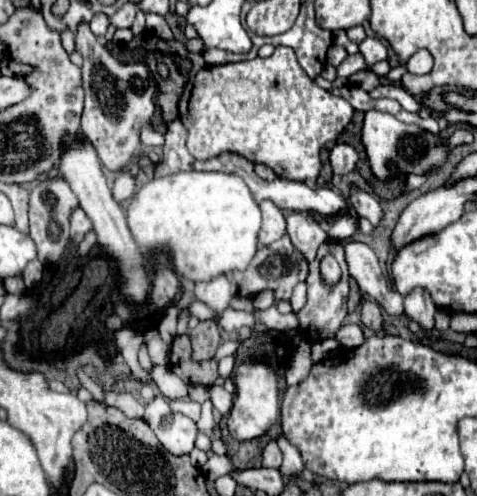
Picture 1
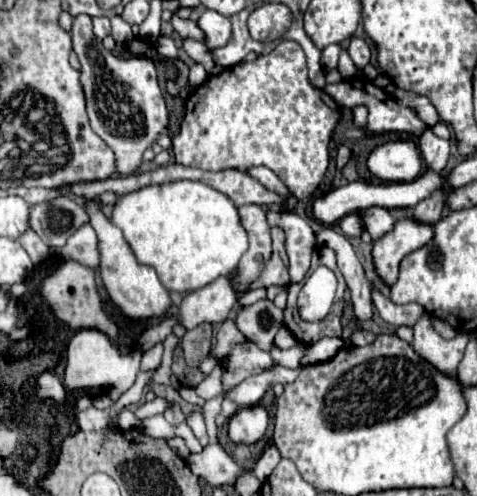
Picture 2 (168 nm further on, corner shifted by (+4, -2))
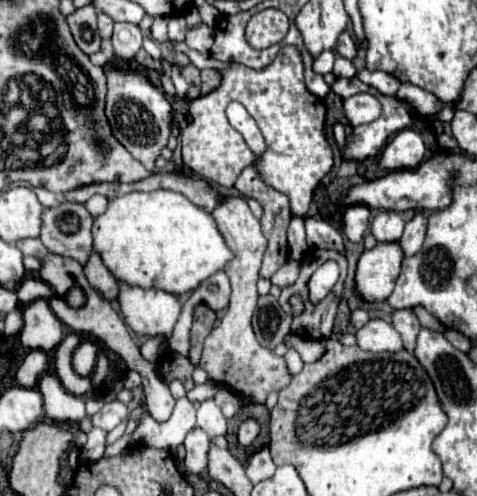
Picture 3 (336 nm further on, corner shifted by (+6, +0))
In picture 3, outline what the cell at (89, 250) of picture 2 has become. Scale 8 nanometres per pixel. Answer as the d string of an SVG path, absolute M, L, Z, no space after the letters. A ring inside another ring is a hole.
M91 250L91 256L89 260L85 262L83 266L83 272L89 280L89 284L107 300L115 298L117 296L117 282L115 282L115 276L109 272L109 268L103 264L99 252Z

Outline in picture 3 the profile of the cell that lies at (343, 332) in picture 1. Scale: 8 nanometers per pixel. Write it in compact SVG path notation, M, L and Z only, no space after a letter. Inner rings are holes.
M369 320L357 330L357 344L367 352L397 352L403 348L401 334L385 320Z

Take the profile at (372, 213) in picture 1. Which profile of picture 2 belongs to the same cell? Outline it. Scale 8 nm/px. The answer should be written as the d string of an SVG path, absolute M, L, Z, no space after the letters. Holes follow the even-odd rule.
M369 208L369 210L365 210L363 220L365 220L365 228L367 228L367 232L371 234L373 240L379 240L387 232L391 232L395 222L397 222L395 216L385 208Z

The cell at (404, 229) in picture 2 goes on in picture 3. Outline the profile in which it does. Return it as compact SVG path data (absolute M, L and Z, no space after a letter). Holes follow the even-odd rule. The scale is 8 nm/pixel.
M377 242L373 250L365 250L357 264L355 288L367 302L385 300L399 276L403 262L399 242Z

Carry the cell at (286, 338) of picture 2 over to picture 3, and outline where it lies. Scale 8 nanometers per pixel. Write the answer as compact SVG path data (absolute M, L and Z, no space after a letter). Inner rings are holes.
M289 332L285 336L285 344L289 348L297 350L303 362L315 362L325 352L325 348L323 348L323 344L319 340L303 340L303 338L297 338L293 332Z

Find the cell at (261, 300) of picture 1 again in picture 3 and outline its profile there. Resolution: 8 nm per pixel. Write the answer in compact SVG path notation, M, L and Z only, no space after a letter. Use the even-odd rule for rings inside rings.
M287 260L285 266L281 266L281 270L277 270L271 276L271 282L279 288L287 288L297 280L297 276L299 276L299 264L295 260Z

